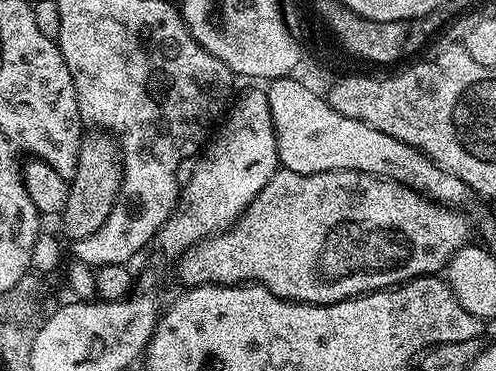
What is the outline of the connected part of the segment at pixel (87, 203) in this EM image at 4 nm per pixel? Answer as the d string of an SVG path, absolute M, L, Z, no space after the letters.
M88 132L81 137L78 148L78 168L68 184L66 208L58 216L58 222L64 229L63 237L72 242L82 240L98 232L110 214L114 200L120 191L120 180L124 175L124 167L120 160L120 147L116 139L107 132Z

